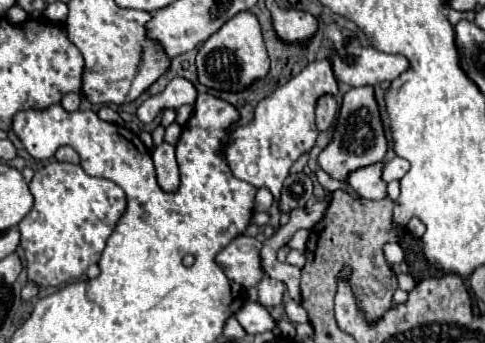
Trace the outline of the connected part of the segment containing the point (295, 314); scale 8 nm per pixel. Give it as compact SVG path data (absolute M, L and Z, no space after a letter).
M288 301L288 303L286 303L286 315L288 315L288 319L290 319L292 323L304 323L304 321L308 321L304 309L302 309L298 303L294 303L294 301Z

